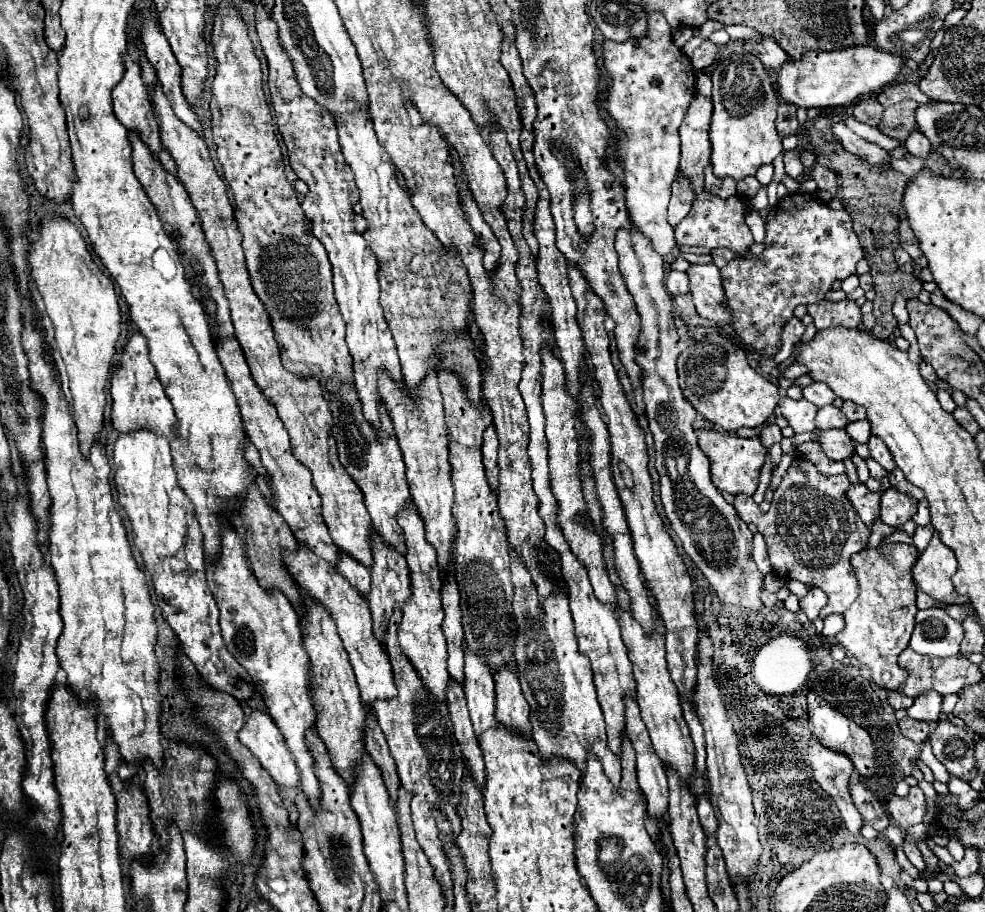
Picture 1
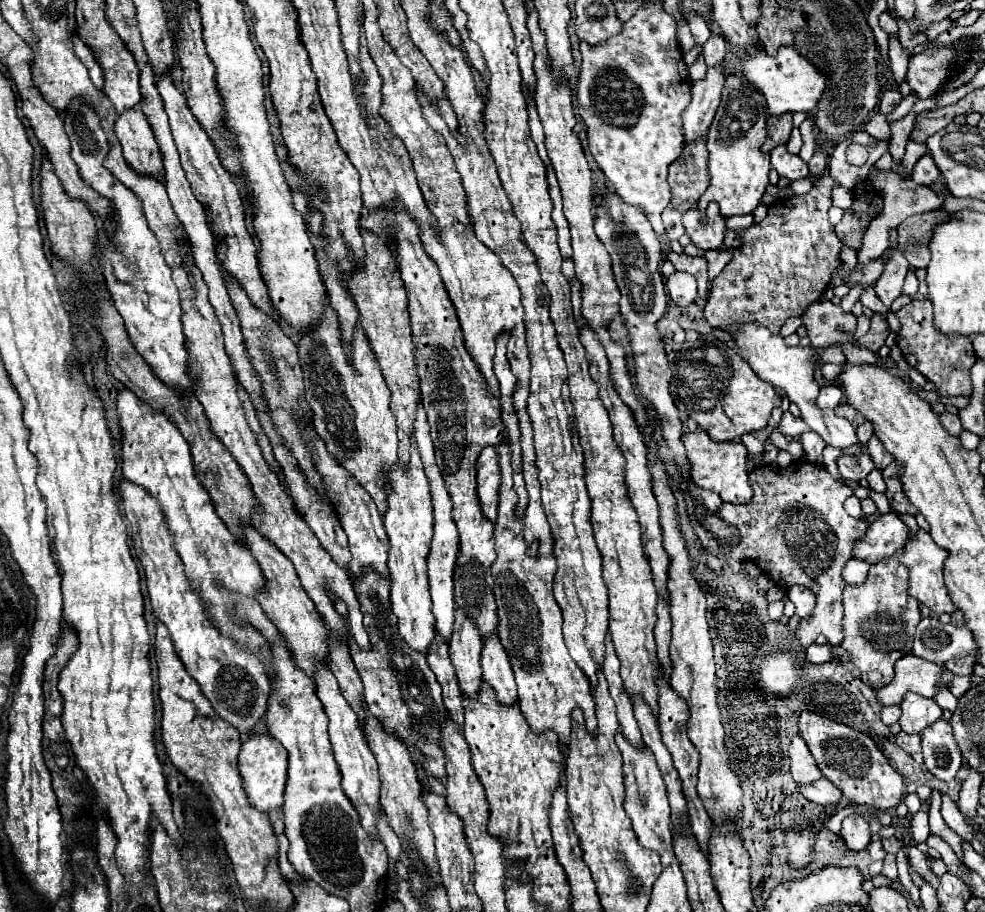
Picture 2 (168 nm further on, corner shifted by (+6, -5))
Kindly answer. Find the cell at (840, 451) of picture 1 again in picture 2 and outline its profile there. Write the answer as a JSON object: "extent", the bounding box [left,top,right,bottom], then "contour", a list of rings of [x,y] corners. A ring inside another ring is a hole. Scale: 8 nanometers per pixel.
{"extent":[837,453,873,481],"contour":[[[867,453],[855,457],[855,455],[839,455],[837,459],[837,467],[841,471],[841,475],[845,479],[853,479],[853,481],[859,481],[859,479],[865,479],[871,471],[873,471],[873,461]]]}

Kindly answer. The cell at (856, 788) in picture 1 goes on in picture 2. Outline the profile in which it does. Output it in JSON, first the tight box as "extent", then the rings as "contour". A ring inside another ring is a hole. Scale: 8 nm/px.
{"extent":[799,779,841,805],"contour":[[[819,779],[811,785],[799,785],[799,791],[803,793],[803,797],[807,797],[809,801],[821,803],[821,805],[837,805],[841,801],[841,791],[827,779]]]}

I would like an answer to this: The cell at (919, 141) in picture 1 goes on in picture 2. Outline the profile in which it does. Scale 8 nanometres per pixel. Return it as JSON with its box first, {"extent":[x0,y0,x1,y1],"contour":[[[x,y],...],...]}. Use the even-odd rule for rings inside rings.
{"extent":[911,155,939,185],"contour":[[[923,155],[923,159],[919,157],[917,159],[917,163],[913,165],[913,173],[911,173],[911,179],[915,181],[915,183],[919,183],[919,185],[929,185],[929,183],[933,183],[935,179],[939,179],[939,169],[937,169],[937,165],[931,161],[931,157],[929,155]]]}

